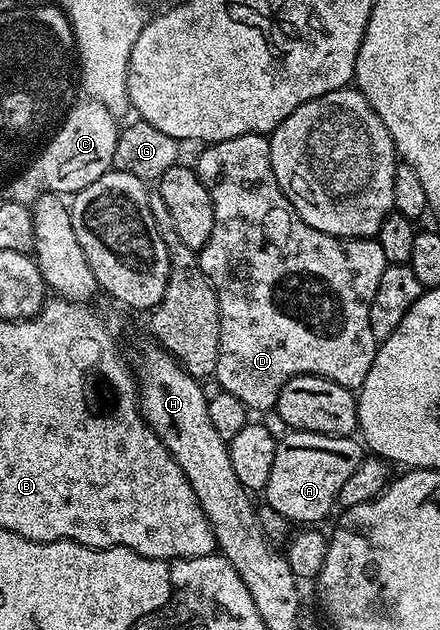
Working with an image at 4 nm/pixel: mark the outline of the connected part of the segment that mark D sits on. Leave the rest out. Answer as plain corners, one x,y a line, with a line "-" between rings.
265,136
234,137
230,141
205,146
201,151
204,152
197,157
196,163
194,162
194,169
206,185
210,201
214,201
214,233
210,233
210,241
206,241
206,245
198,254
202,269
214,285
218,297
220,352
214,379
215,382
220,382
219,390
238,397
238,401
242,401
242,405
246,405
249,412
265,413
275,408
276,395
283,383
290,381
296,375
320,375
323,379
329,379
343,387
359,389
362,381
366,381
366,373
374,361
378,346
374,333
370,333
370,301
374,301
374,293
378,293
378,281
382,281
382,273
389,265
386,253
382,253
382,245
377,243
375,238
345,239
341,242
333,235
327,235
306,225
306,221
298,217
294,205
290,205
286,193
282,193
278,177
274,177
274,169
270,165
270,145

